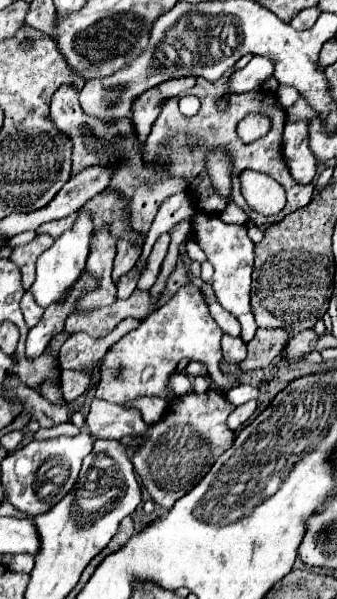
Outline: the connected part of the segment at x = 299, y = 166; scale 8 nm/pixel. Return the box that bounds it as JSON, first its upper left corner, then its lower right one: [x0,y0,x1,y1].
[284,120,316,184]

